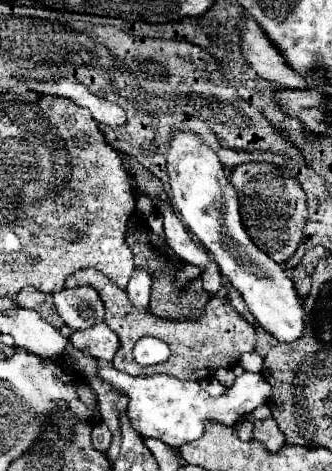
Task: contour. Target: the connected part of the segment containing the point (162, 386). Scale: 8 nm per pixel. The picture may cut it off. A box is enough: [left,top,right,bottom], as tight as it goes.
[99,364,271,448]

